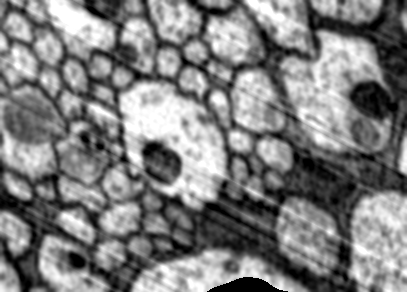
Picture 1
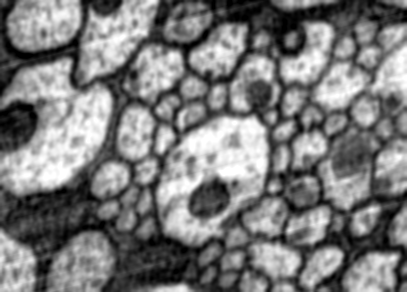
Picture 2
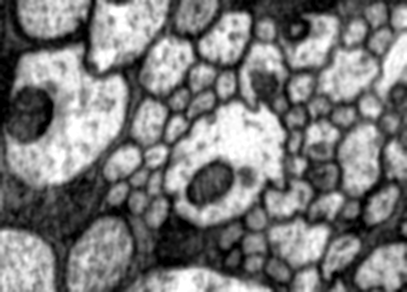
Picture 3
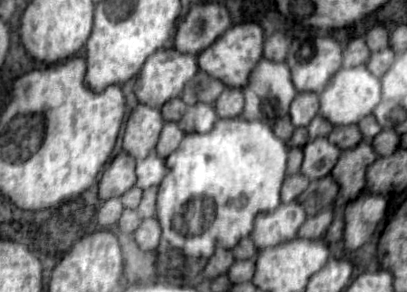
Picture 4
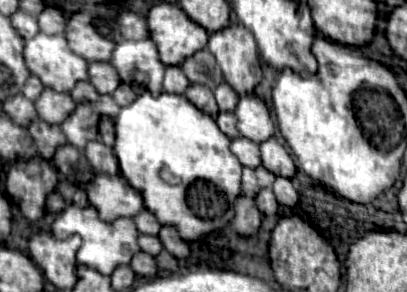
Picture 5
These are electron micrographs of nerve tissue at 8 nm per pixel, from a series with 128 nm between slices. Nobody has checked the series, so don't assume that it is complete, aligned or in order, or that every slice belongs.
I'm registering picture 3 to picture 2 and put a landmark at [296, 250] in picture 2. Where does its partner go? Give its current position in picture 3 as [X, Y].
[314, 236]

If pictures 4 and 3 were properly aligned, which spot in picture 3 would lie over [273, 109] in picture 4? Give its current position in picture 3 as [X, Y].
[268, 85]

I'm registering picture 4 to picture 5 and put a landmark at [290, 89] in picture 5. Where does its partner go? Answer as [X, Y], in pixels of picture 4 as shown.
[110, 99]

